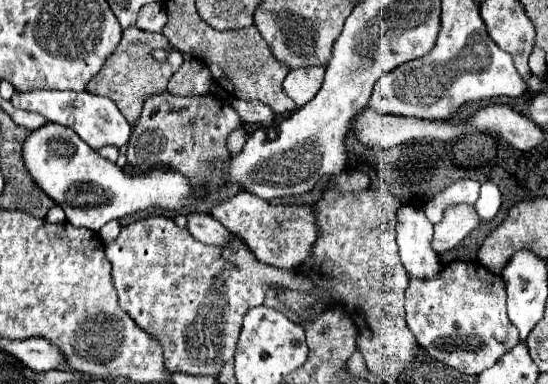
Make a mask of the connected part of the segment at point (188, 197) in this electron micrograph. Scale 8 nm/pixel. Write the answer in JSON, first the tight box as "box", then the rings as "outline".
{"box":[22,123,210,231],"outline":[[[48,123],[28,135],[22,147],[22,157],[38,187],[42,187],[42,191],[64,209],[66,221],[90,231],[100,231],[100,227],[108,221],[122,219],[144,209],[178,211],[210,193],[204,185],[192,187],[192,181],[174,169],[152,167],[140,175],[128,173],[116,163],[100,159],[100,155],[96,155],[96,151],[72,129],[54,123]]]}

